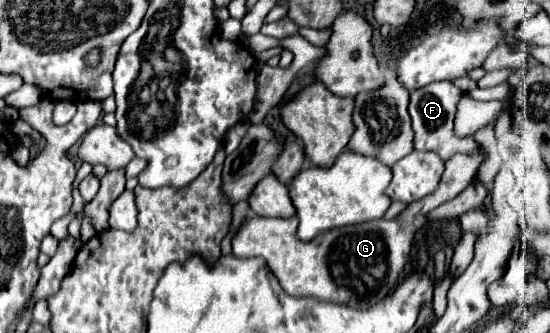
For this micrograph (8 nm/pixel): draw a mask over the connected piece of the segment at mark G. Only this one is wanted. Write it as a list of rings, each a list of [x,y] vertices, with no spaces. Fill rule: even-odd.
[[[455,155],[445,163],[439,187],[421,201],[409,203],[407,209],[395,219],[377,219],[359,225],[347,225],[321,233],[311,241],[299,241],[295,233],[295,219],[273,217],[247,217],[231,239],[235,257],[263,257],[267,267],[279,279],[281,287],[295,297],[317,297],[321,301],[333,301],[365,309],[373,305],[395,285],[403,275],[403,267],[409,261],[411,241],[419,229],[427,223],[427,213],[441,203],[459,195],[477,175],[483,159],[479,155]]]

